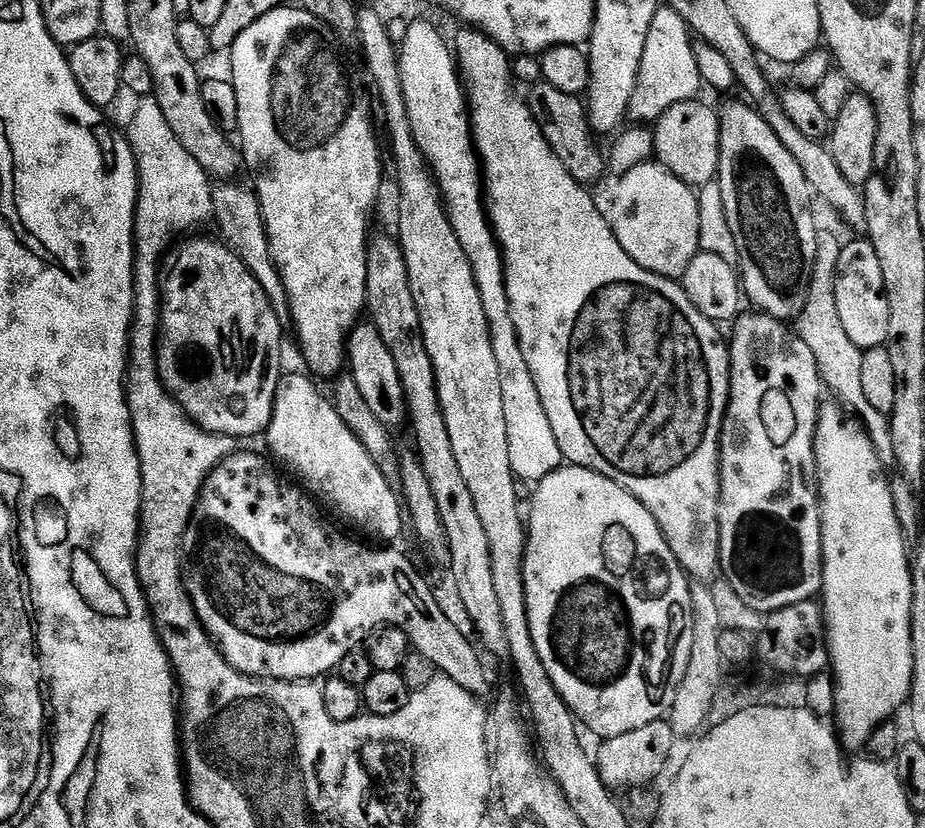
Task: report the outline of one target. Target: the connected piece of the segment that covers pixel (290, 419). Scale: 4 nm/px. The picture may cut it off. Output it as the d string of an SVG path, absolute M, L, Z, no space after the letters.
M311 375L288 376L280 381L276 391L276 401L272 411L272 421L266 433L268 448L284 464L289 464L313 493L320 492L319 499L333 504L348 520L353 520L364 532L377 536L380 542L396 542L400 531L406 526L406 512L402 507L397 489L392 489L390 481L384 477L382 469L376 465L377 457L369 452L367 446L355 434L351 425L340 416L335 403L316 389L317 381Z

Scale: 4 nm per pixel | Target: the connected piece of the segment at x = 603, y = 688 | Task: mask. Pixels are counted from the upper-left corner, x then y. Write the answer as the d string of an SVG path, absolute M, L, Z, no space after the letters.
M561 466L543 477L532 500L532 513L526 516L526 547L524 549L523 573L525 606L528 611L530 634L537 648L538 658L545 666L550 682L568 704L569 710L581 725L584 724L604 740L618 738L618 734L630 734L630 730L642 730L650 722L665 719L676 704L676 695L681 695L688 679L688 667L696 640L694 619L692 620L692 588L689 577L674 558L666 542L663 530L650 514L648 507L636 496L632 496L618 482L606 478L589 468Z

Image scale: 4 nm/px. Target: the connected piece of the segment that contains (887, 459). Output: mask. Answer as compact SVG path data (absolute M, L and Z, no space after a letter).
M828 238L820 248L818 260L818 277L814 282L814 308L816 304L816 321L810 322L802 327L797 327L797 335L800 335L810 350L815 354L815 360L821 368L821 381L848 406L853 408L862 416L865 431L868 433L879 454L880 464L885 469L893 469L897 458L894 455L894 442L892 434L891 419L882 415L874 409L866 398L866 392L862 381L862 364L864 362L863 349L854 346L842 326L842 320L838 315L837 300L835 293L837 260L840 257L841 243Z

